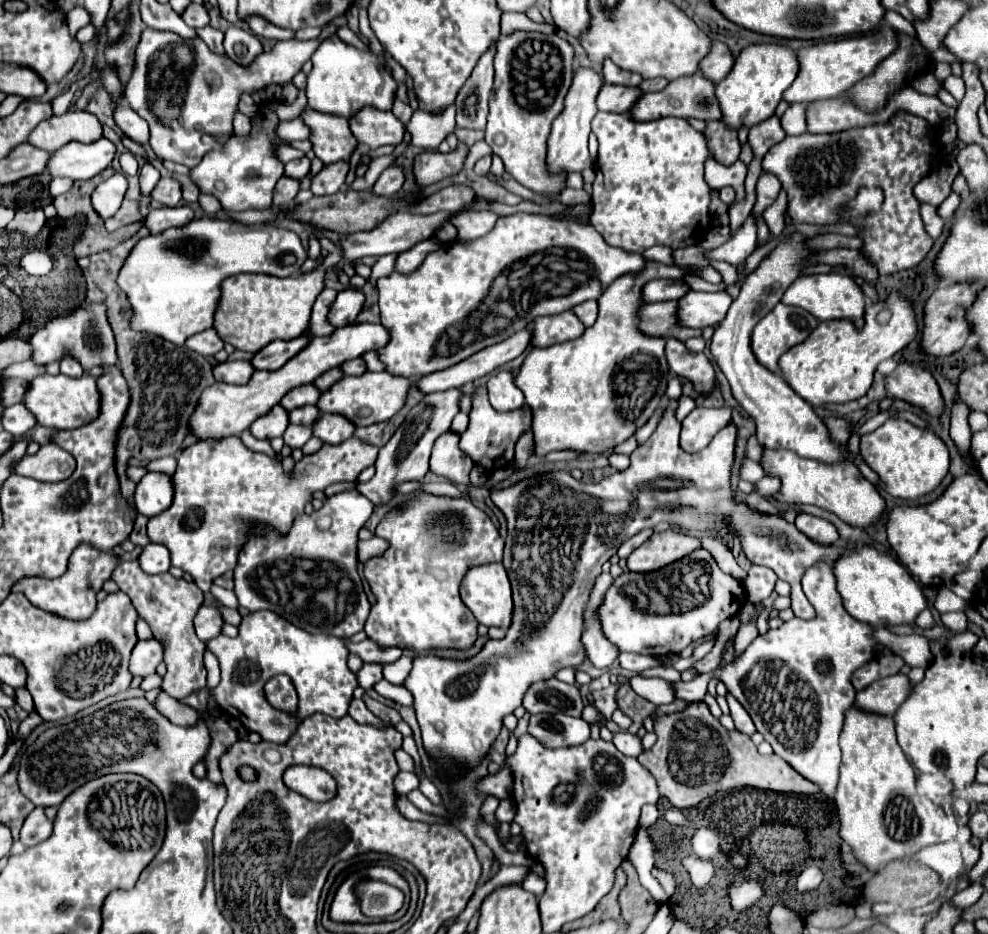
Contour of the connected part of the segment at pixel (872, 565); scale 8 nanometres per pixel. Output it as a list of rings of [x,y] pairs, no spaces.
[[[846,542],[846,546],[850,546],[852,552],[834,564],[836,586],[842,596],[842,604],[846,612],[856,620],[870,624],[874,628],[912,624],[916,616],[928,606],[920,586],[890,556],[880,554],[878,550],[866,544]]]

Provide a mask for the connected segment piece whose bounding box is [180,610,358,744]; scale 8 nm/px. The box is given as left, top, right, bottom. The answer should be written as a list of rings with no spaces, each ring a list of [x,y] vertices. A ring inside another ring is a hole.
[[[250,612],[242,618],[240,634],[236,638],[218,636],[208,642],[208,648],[218,656],[222,668],[222,680],[216,688],[202,688],[182,698],[184,706],[194,708],[200,714],[208,712],[208,702],[214,700],[218,708],[229,713],[250,730],[258,732],[262,740],[286,742],[300,722],[316,712],[332,718],[348,714],[352,692],[358,686],[356,674],[346,666],[348,648],[346,638],[334,638],[326,634],[308,634],[274,612]],[[276,674],[288,674],[298,690],[298,712],[294,720],[280,710],[274,710],[264,698],[264,684]]]

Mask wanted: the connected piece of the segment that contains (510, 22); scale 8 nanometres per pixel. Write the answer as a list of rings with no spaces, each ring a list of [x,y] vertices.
[[[516,12],[503,13],[500,26],[502,36],[508,36],[516,30],[538,31],[547,35],[556,30],[553,24],[537,23],[529,19],[526,14]]]

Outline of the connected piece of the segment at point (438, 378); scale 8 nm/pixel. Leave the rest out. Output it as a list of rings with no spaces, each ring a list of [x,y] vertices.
[[[530,330],[516,332],[514,336],[510,336],[510,340],[504,340],[502,344],[494,344],[494,348],[484,348],[482,352],[476,352],[474,356],[462,360],[462,364],[454,364],[454,368],[446,368],[442,372],[432,372],[418,378],[416,388],[422,394],[460,388],[514,360],[528,348],[528,344],[530,344]]]

